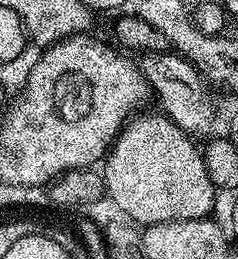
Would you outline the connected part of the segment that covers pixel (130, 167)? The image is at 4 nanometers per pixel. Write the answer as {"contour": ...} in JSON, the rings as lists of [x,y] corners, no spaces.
{"contour":[[[156,112],[133,115],[112,143],[102,164],[106,196],[140,226],[211,217],[218,189],[206,172],[203,151],[171,117]]]}

